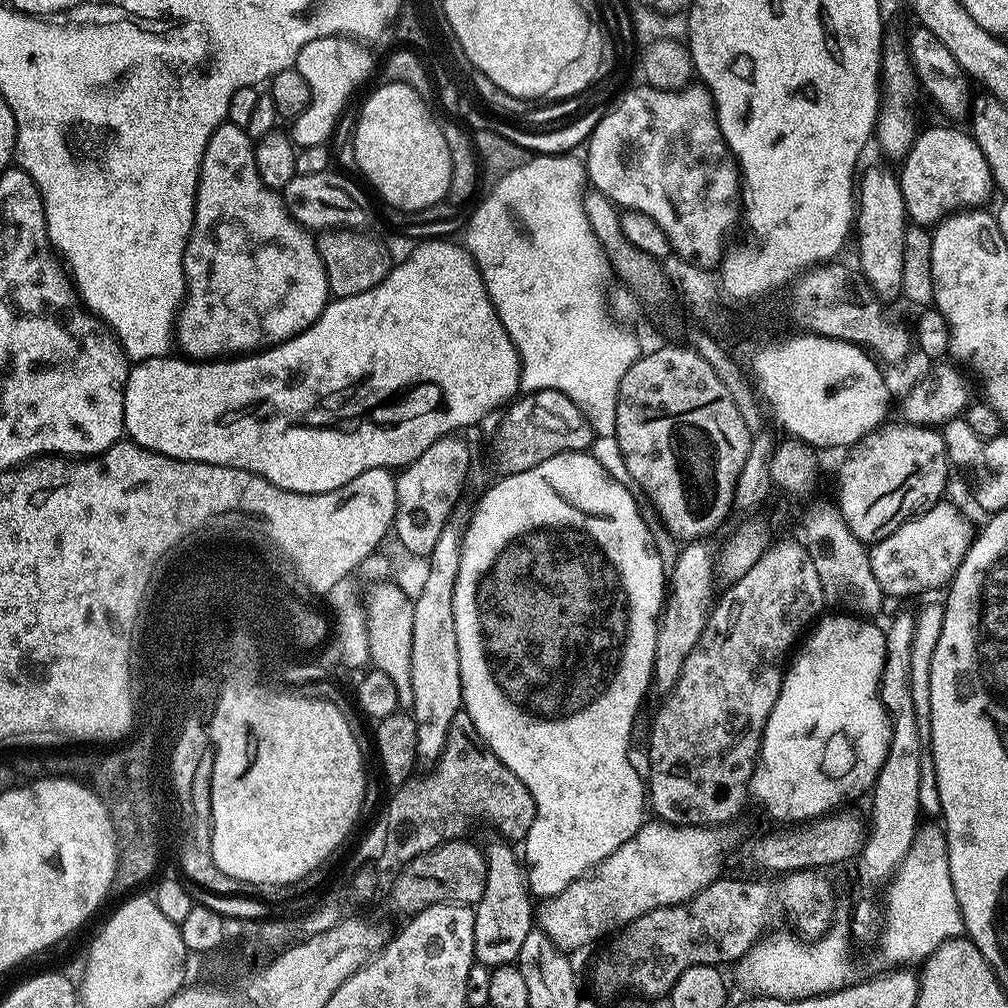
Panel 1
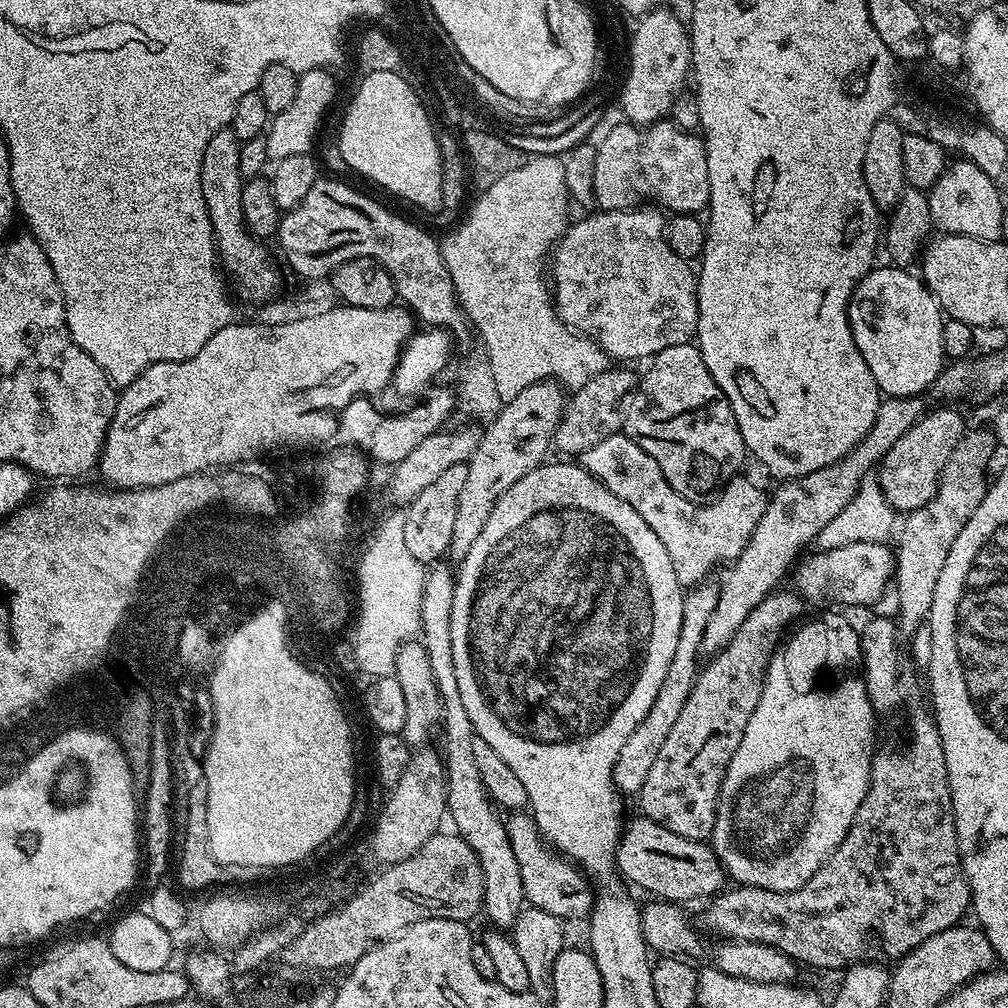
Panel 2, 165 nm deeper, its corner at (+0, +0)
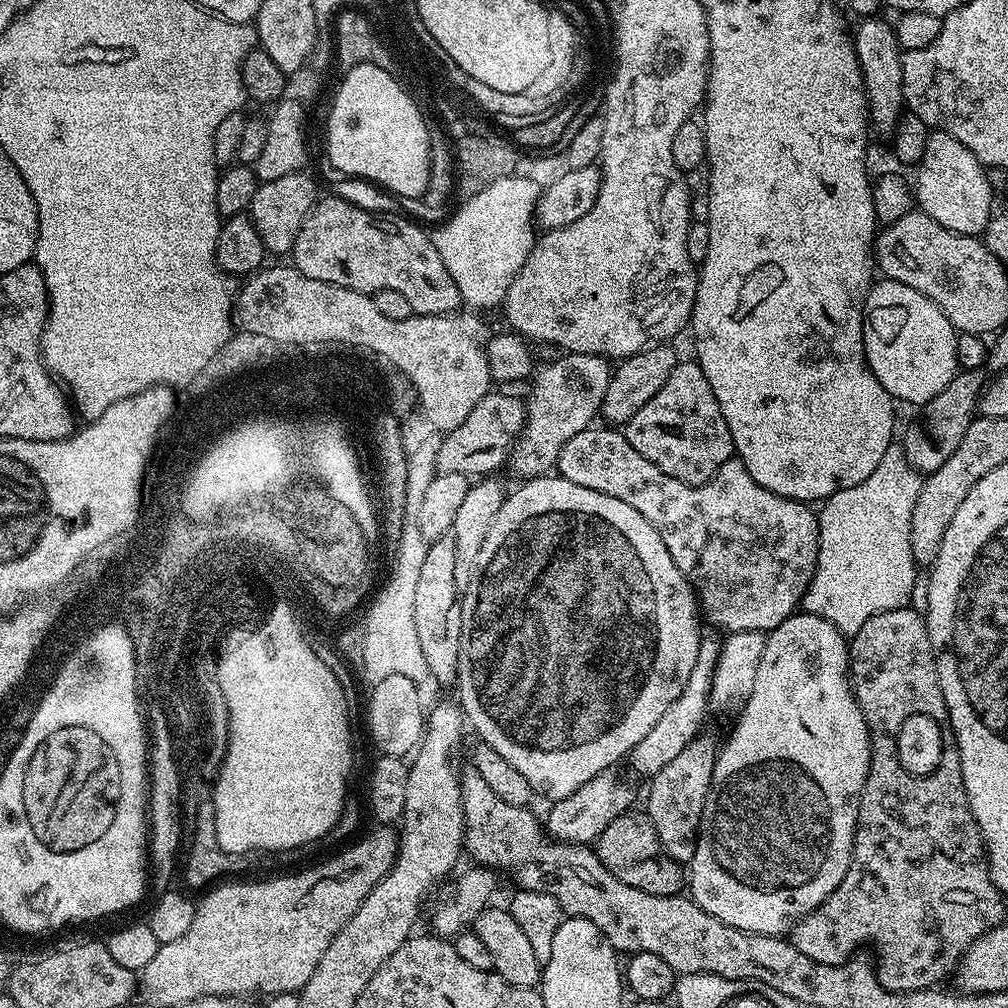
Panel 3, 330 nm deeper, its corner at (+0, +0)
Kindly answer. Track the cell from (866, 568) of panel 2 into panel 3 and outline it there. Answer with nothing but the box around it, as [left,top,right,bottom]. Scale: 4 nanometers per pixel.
[555,426,820,634]

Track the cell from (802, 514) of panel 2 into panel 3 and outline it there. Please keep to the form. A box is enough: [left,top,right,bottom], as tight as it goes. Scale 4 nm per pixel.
[630,654,716,778]

